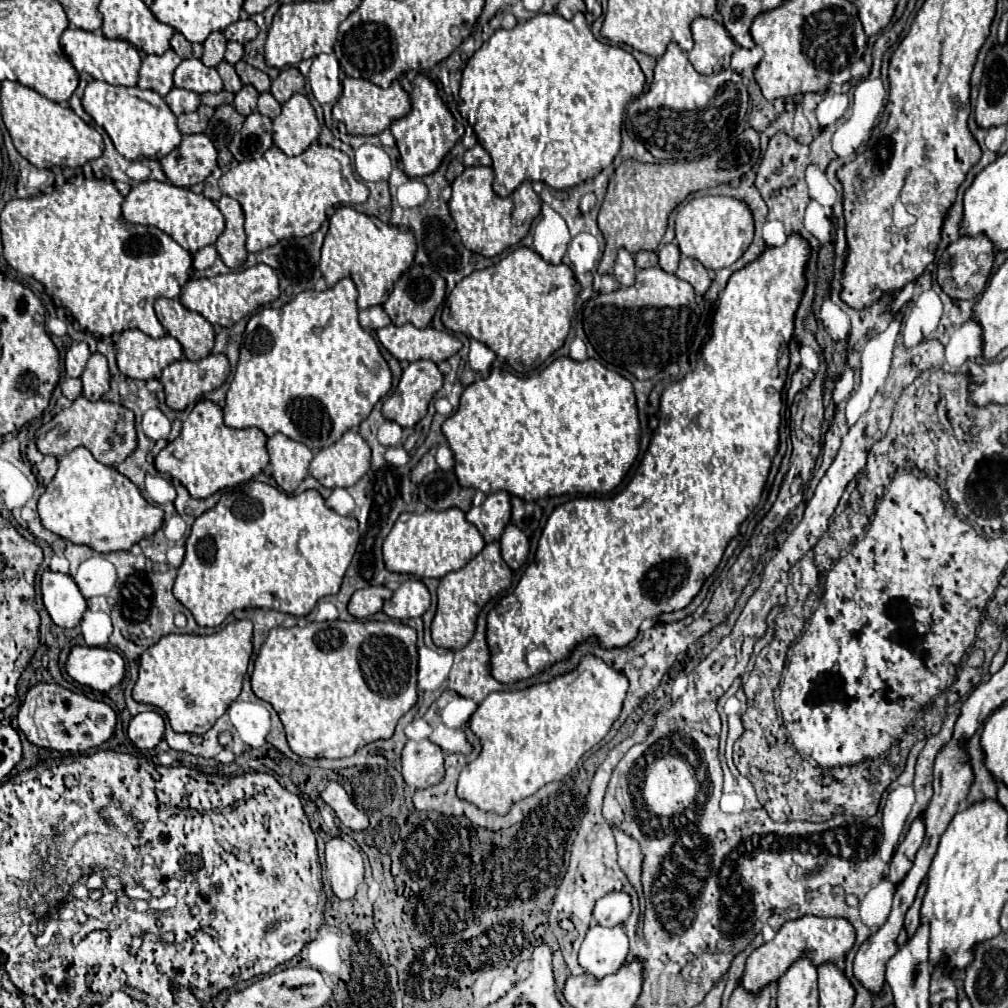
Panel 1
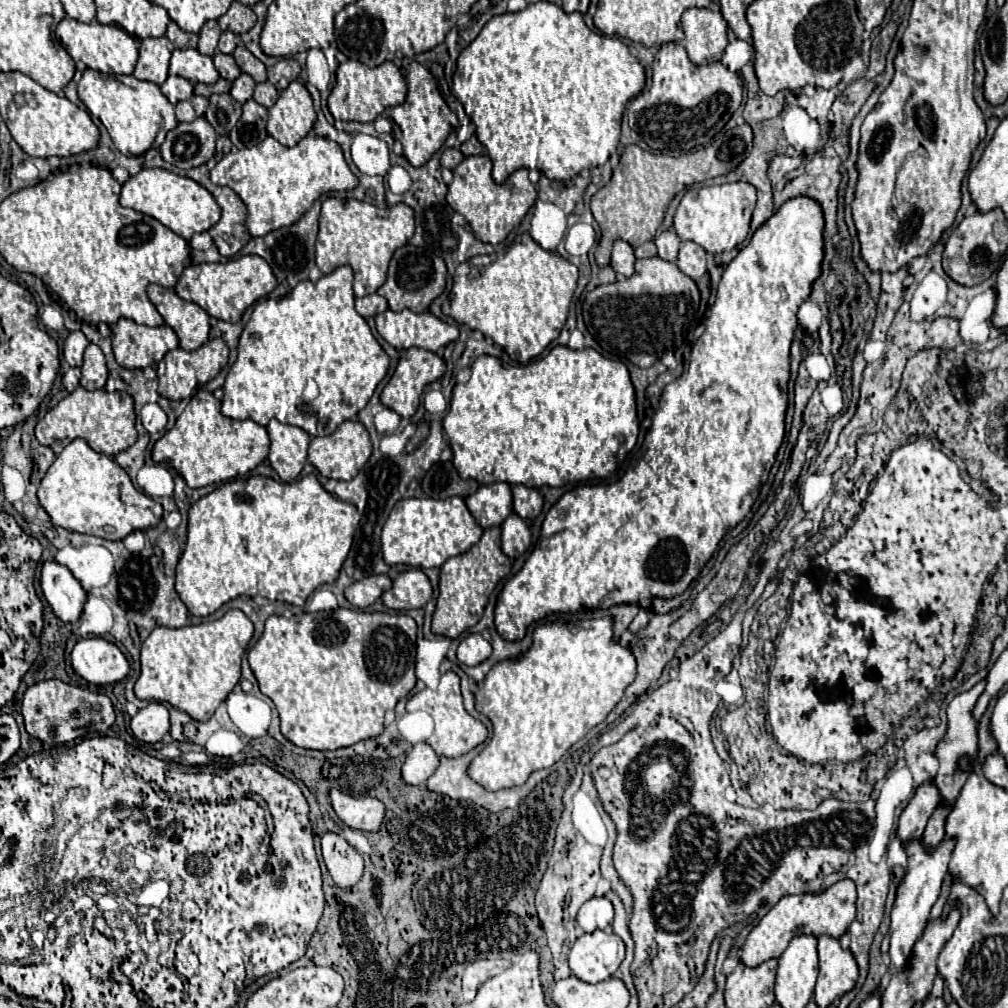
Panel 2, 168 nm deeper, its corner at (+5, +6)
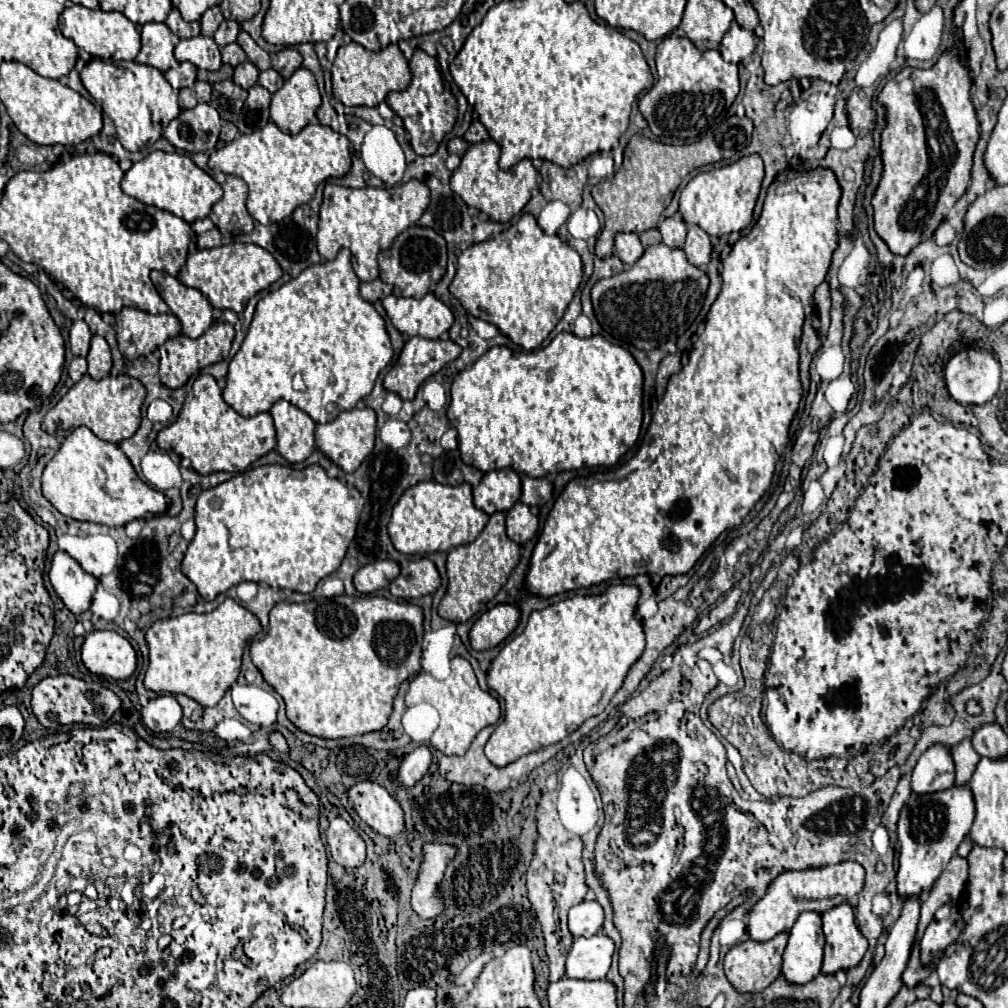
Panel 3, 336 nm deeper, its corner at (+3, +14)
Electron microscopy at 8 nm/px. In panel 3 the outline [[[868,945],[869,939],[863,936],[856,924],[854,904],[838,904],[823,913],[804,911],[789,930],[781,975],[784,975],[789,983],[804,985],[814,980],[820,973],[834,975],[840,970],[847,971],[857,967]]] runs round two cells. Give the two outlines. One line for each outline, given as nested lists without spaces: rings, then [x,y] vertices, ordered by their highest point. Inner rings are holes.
[[[852,903],[832,906],[822,913],[825,947],[821,973],[832,974],[857,967],[863,959],[869,939],[863,936],[855,920]]]
[[[804,911],[789,930],[781,975],[787,982],[807,984],[821,973],[825,935],[822,913]]]

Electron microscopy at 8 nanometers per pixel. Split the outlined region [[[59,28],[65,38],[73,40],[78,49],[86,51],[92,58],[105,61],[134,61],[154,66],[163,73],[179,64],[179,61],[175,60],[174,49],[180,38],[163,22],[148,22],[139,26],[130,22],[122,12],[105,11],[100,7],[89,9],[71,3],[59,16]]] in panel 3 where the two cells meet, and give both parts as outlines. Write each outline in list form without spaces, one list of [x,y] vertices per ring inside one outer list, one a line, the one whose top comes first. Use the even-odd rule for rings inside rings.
[[[68,4],[59,16],[62,35],[73,40],[78,49],[86,51],[92,58],[105,61],[133,61],[141,48],[140,26],[130,22],[122,12],[105,11],[100,7],[89,9],[80,4]]]
[[[148,22],[140,26],[140,31],[141,48],[134,62],[154,66],[163,73],[179,64],[174,49],[180,38],[165,23]]]

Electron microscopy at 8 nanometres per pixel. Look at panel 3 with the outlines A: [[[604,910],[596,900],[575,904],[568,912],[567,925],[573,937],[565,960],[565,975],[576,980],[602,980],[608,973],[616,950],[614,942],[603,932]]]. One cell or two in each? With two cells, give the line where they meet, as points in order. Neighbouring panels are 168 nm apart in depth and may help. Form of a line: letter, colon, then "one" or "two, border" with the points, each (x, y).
A: two, border (602, 931), (593, 935), (577, 936), (573, 939)

